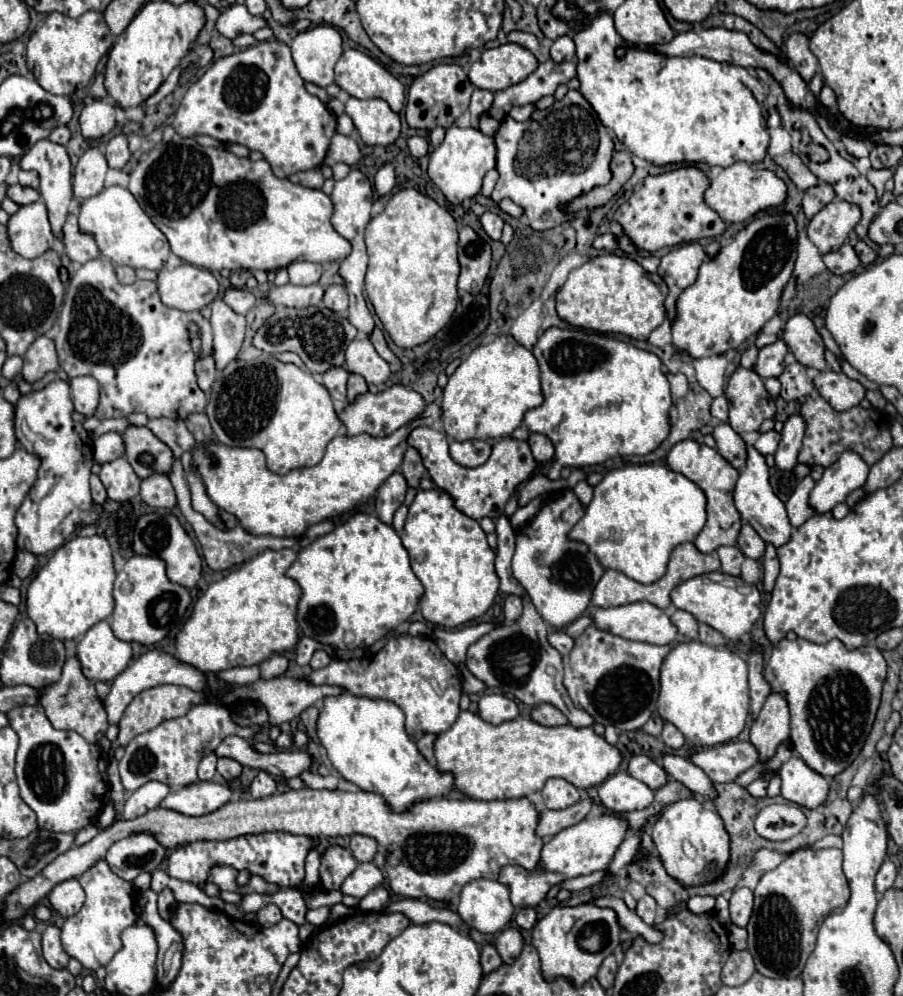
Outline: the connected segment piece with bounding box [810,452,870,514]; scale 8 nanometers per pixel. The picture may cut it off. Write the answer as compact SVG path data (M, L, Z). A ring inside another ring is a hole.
M844 452L816 482L814 490L810 492L810 508L814 508L816 514L830 512L836 504L844 502L852 490L866 484L868 470L870 468L858 454Z

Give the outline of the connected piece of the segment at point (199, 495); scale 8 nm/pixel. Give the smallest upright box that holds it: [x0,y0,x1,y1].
[182,452,224,528]

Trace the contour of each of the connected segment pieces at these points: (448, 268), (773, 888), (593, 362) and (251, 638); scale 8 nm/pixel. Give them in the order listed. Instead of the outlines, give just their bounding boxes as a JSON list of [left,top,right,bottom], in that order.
[[366,188,458,348],[746,848,850,978],[524,328,672,479],[174,550,300,672]]

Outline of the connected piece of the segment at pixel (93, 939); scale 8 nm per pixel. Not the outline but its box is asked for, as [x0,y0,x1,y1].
[62,860,138,970]

